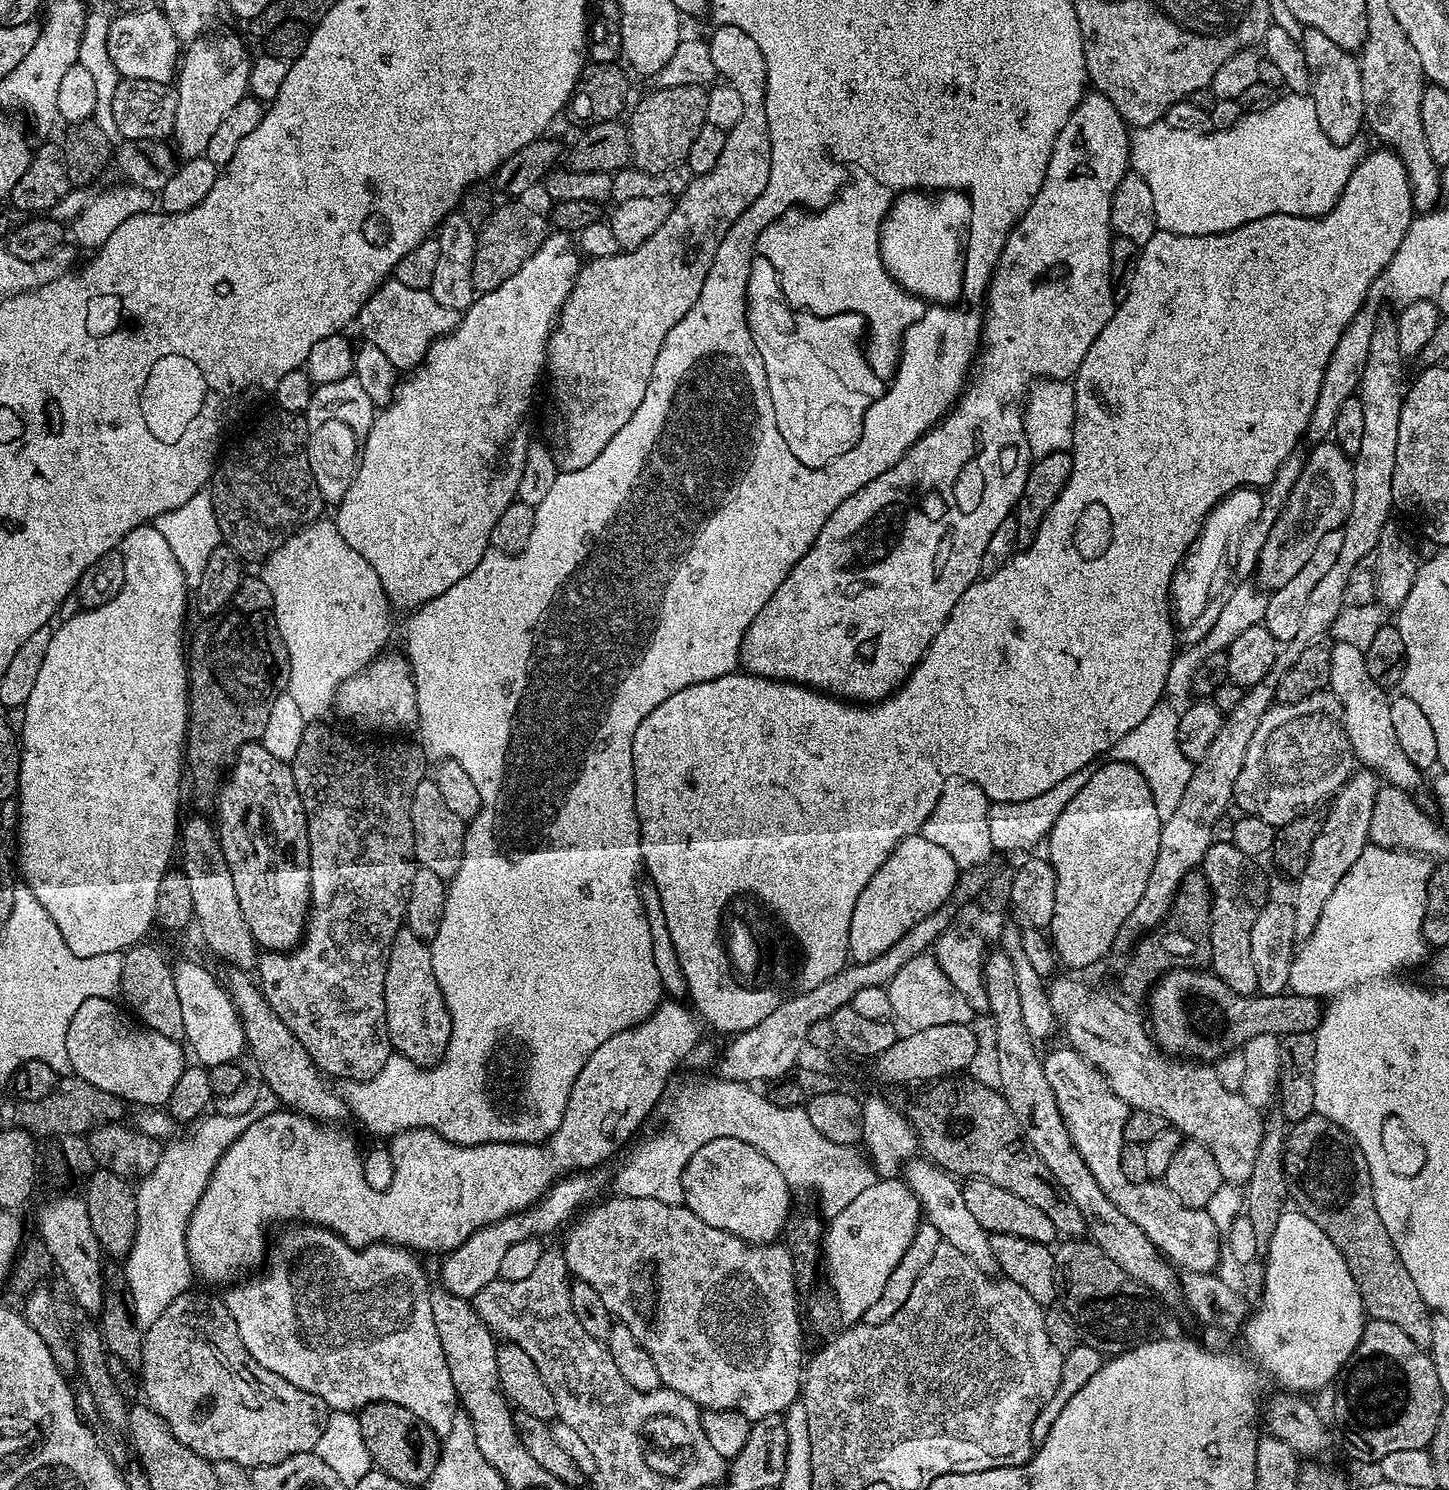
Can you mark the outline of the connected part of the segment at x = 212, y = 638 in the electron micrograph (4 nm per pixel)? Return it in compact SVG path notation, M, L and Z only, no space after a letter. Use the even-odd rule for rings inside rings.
M262 578L256 580L241 579L238 590L234 594L234 598L230 598L230 602L225 608L217 612L214 616L209 616L203 621L204 625L196 632L196 637L191 637L190 643L186 648L186 659L188 661L188 735L186 737L186 772L192 775L192 784L196 787L196 792L200 796L217 795L218 789L222 783L222 772L220 776L220 768L227 769L235 760L242 746L247 744L255 744L263 741L264 731L266 730L266 722L270 718L270 706L274 702L274 698L278 698L281 692L288 687L288 671L290 670L290 662L286 654L286 642L282 642L282 634L278 634L276 629L276 615L272 613L272 599L270 598L270 590L266 586L266 582Z

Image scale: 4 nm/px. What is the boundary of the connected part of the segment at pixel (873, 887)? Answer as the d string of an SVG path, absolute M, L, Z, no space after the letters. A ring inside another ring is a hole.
M923 834L905 838L870 878L868 888L858 894L854 918L850 918L849 957L857 964L877 959L912 926L947 905L957 891L957 881L956 863L946 850L926 842Z

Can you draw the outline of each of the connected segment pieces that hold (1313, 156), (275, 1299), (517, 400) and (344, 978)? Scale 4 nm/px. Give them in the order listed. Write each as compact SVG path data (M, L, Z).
M1281 95L1270 106L1261 112L1245 111L1240 120L1234 122L1232 126L1222 130L1213 130L1210 132L1191 132L1190 130L1174 130L1170 125L1163 122L1157 122L1137 128L1131 133L1130 143L1128 145L1128 155L1130 157L1131 171L1136 172L1150 186L1150 195L1154 198L1154 214L1156 215L1156 226L1159 231L1173 232L1183 236L1213 236L1234 230L1246 222L1254 222L1258 218L1266 218L1274 214L1286 214L1287 216L1311 216L1313 218L1324 216L1338 202L1350 174L1360 165L1360 161L1366 155L1363 139L1357 138L1348 144L1335 144L1322 134L1322 125L1318 123L1318 110L1314 110L1314 102L1311 95Z
M300 1222L295 1226L285 1227L281 1232L284 1233L277 1240L275 1237L267 1253L266 1267L256 1274L261 1274L261 1276L253 1275L248 1278L253 1278L253 1280L245 1279L243 1282L233 1283L227 1289L229 1292L223 1293L222 1296L226 1310L230 1310L230 1318L234 1318L234 1326L238 1326L238 1336L242 1338L242 1346L250 1350L254 1362L266 1366L266 1370L278 1374L278 1378L286 1378L286 1382L298 1386L298 1390L322 1398L322 1402L326 1402L326 1406L332 1412L359 1413L360 1409L374 1402L394 1402L398 1406L406 1406L406 1410L410 1410L422 1422L426 1422L426 1426L433 1428L437 1436L441 1438L445 1436L454 1422L454 1414L458 1411L458 1401L454 1382L450 1382L450 1366L446 1366L446 1354L442 1354L442 1342L438 1342L434 1314L430 1310L432 1297L430 1283L428 1284L427 1278L424 1277L423 1266L416 1261L419 1259L409 1249L400 1248L396 1244L371 1244L365 1248L355 1248L329 1228L314 1224Z
M550 234L542 242L540 249L520 267L518 274L506 278L506 282L502 282L498 290L477 295L471 306L464 309L456 328L429 346L426 359L408 376L410 378L405 384L403 381L397 387L392 403L383 405L375 413L369 436L362 445L358 479L349 491L348 500L343 500L342 503L340 529L344 536L348 536L346 542L354 546L354 550L358 550L358 554L362 554L362 558L366 558L370 566L374 566L374 574L378 574L382 590L388 595L393 609L415 610L426 602L438 598L438 594L446 594L446 590L450 590L454 582L470 574L470 570L474 570L474 566L478 566L478 562L482 562L482 558L490 550L494 522L498 522L498 518L502 518L502 510L506 510L506 506L510 506L516 500L518 482L522 482L522 470L530 443L527 412L532 408L532 395L535 394L540 380L542 384L542 377L546 372L548 340L552 336L556 317L559 316L560 307L576 285L576 275L580 273L581 263L581 253L571 235Z
M308 722L304 725L302 742L298 746L298 754L290 762L294 782L298 786L298 794L302 798L304 813L308 815L308 841L310 842L310 894L312 906L308 909L308 922L304 925L304 939L289 952L259 953L254 969L258 983L266 1002L270 1002L270 1010L282 1018L282 1022L302 1042L306 1054L315 1062L325 1077L343 1082L346 1080L369 1080L386 1066L386 1058L394 1055L394 1049L386 1030L386 998L384 997L384 975L388 969L388 945L402 930L404 915L410 898L410 882L416 869L416 851L414 850L414 826L412 825L412 799L414 790L425 779L429 757L419 743L407 744L404 738L376 738L380 740L355 740L344 732L324 724L328 722Z

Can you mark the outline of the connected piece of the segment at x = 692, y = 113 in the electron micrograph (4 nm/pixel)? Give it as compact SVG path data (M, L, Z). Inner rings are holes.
M698 85L657 87L636 104L632 117L626 120L628 151L635 167L643 172L670 172L679 162L687 161L690 142L706 122L706 92Z

